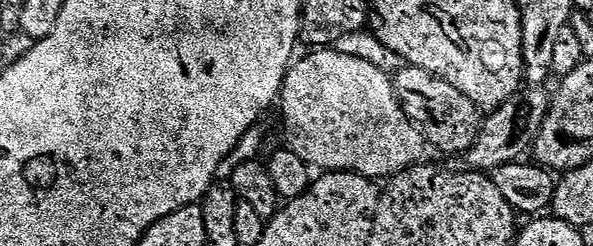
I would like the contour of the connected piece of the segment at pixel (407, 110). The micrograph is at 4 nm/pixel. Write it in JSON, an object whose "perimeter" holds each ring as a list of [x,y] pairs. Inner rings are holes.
{"perimeter":[[[410,66],[395,74],[393,83],[403,113],[419,127],[430,147],[432,144],[443,152],[460,152],[460,154],[472,148],[478,138],[481,112],[473,101],[465,98],[461,90],[457,90],[457,86],[449,86],[449,82],[429,74],[429,70]]]}

